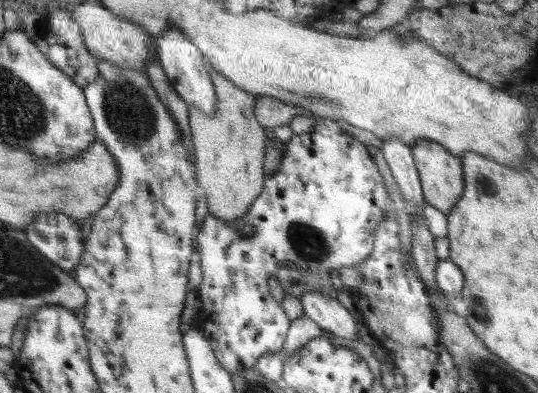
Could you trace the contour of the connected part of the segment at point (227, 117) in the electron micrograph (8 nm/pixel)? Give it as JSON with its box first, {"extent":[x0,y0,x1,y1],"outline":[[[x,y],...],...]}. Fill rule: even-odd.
{"extent":[189,63,266,222],"outline":[[[205,63],[205,67],[214,85],[217,103],[215,111],[210,114],[189,106],[195,166],[198,167],[198,182],[203,188],[202,196],[207,200],[207,212],[224,219],[224,222],[232,222],[249,212],[258,194],[265,188],[262,162],[266,134],[256,117],[258,96],[237,87],[211,64]]]}

